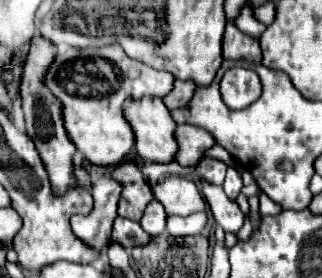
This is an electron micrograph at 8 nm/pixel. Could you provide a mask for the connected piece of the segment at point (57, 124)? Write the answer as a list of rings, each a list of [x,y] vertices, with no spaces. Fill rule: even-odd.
[[[34,36],[30,40],[30,52],[28,52],[24,66],[22,66],[22,80],[20,80],[18,94],[20,94],[20,102],[22,102],[22,110],[24,110],[24,118],[26,118],[28,136],[34,140],[34,144],[42,156],[42,162],[46,164],[54,192],[62,194],[62,192],[66,192],[66,188],[76,186],[74,176],[72,176],[72,156],[76,152],[76,146],[64,128],[62,102],[44,86],[46,72],[48,72],[50,64],[54,64],[56,54],[58,54],[56,44],[52,44],[44,36]]]

